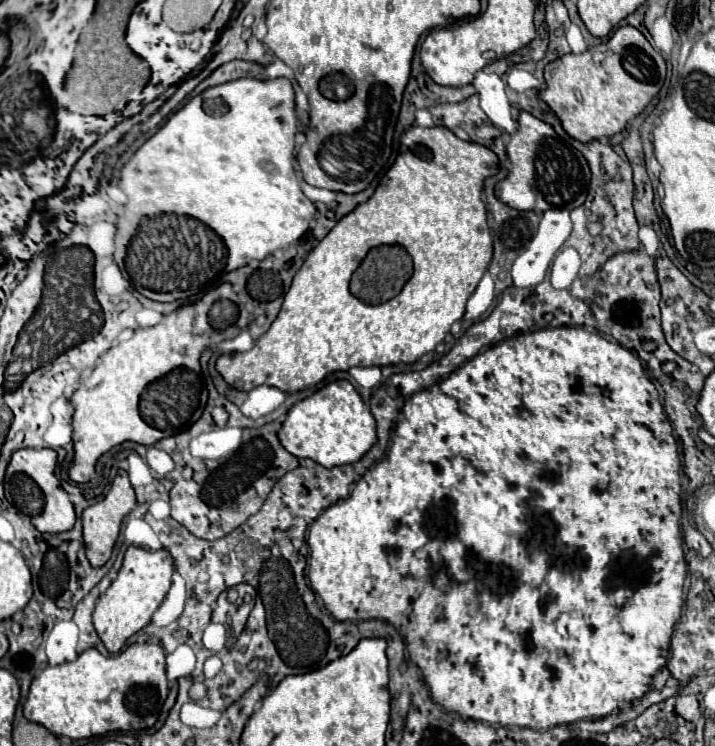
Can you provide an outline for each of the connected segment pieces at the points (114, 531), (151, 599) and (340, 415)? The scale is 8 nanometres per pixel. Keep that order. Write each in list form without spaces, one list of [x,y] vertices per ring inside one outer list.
[[[119,471],[113,479],[113,485],[109,489],[109,493],[105,495],[105,499],[101,499],[99,503],[95,505],[89,505],[85,511],[83,511],[83,541],[85,541],[85,553],[87,553],[87,559],[93,567],[103,567],[107,563],[107,559],[111,557],[111,551],[113,551],[113,545],[119,537],[119,529],[121,529],[121,521],[123,517],[137,505],[135,501],[135,493],[133,493],[133,487],[127,479],[127,473],[125,471]]]
[[[129,547],[125,551],[125,559],[117,579],[97,599],[93,611],[93,625],[109,653],[117,653],[133,633],[141,631],[151,621],[151,615],[155,613],[155,609],[161,605],[163,597],[169,591],[171,575],[173,575],[173,559],[165,549],[145,551],[141,547]]]
[[[339,379],[289,409],[279,429],[279,441],[299,459],[313,459],[323,467],[347,465],[359,461],[377,443],[375,419],[355,387],[347,379]]]

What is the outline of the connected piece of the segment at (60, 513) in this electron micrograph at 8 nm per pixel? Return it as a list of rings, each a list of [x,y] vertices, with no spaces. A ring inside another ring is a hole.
[[[19,449],[13,453],[7,469],[5,469],[5,499],[25,517],[31,519],[31,525],[39,531],[39,533],[63,533],[69,531],[75,525],[75,511],[73,511],[73,503],[67,495],[67,491],[59,485],[57,477],[55,477],[55,465],[57,465],[57,453],[53,449]]]

